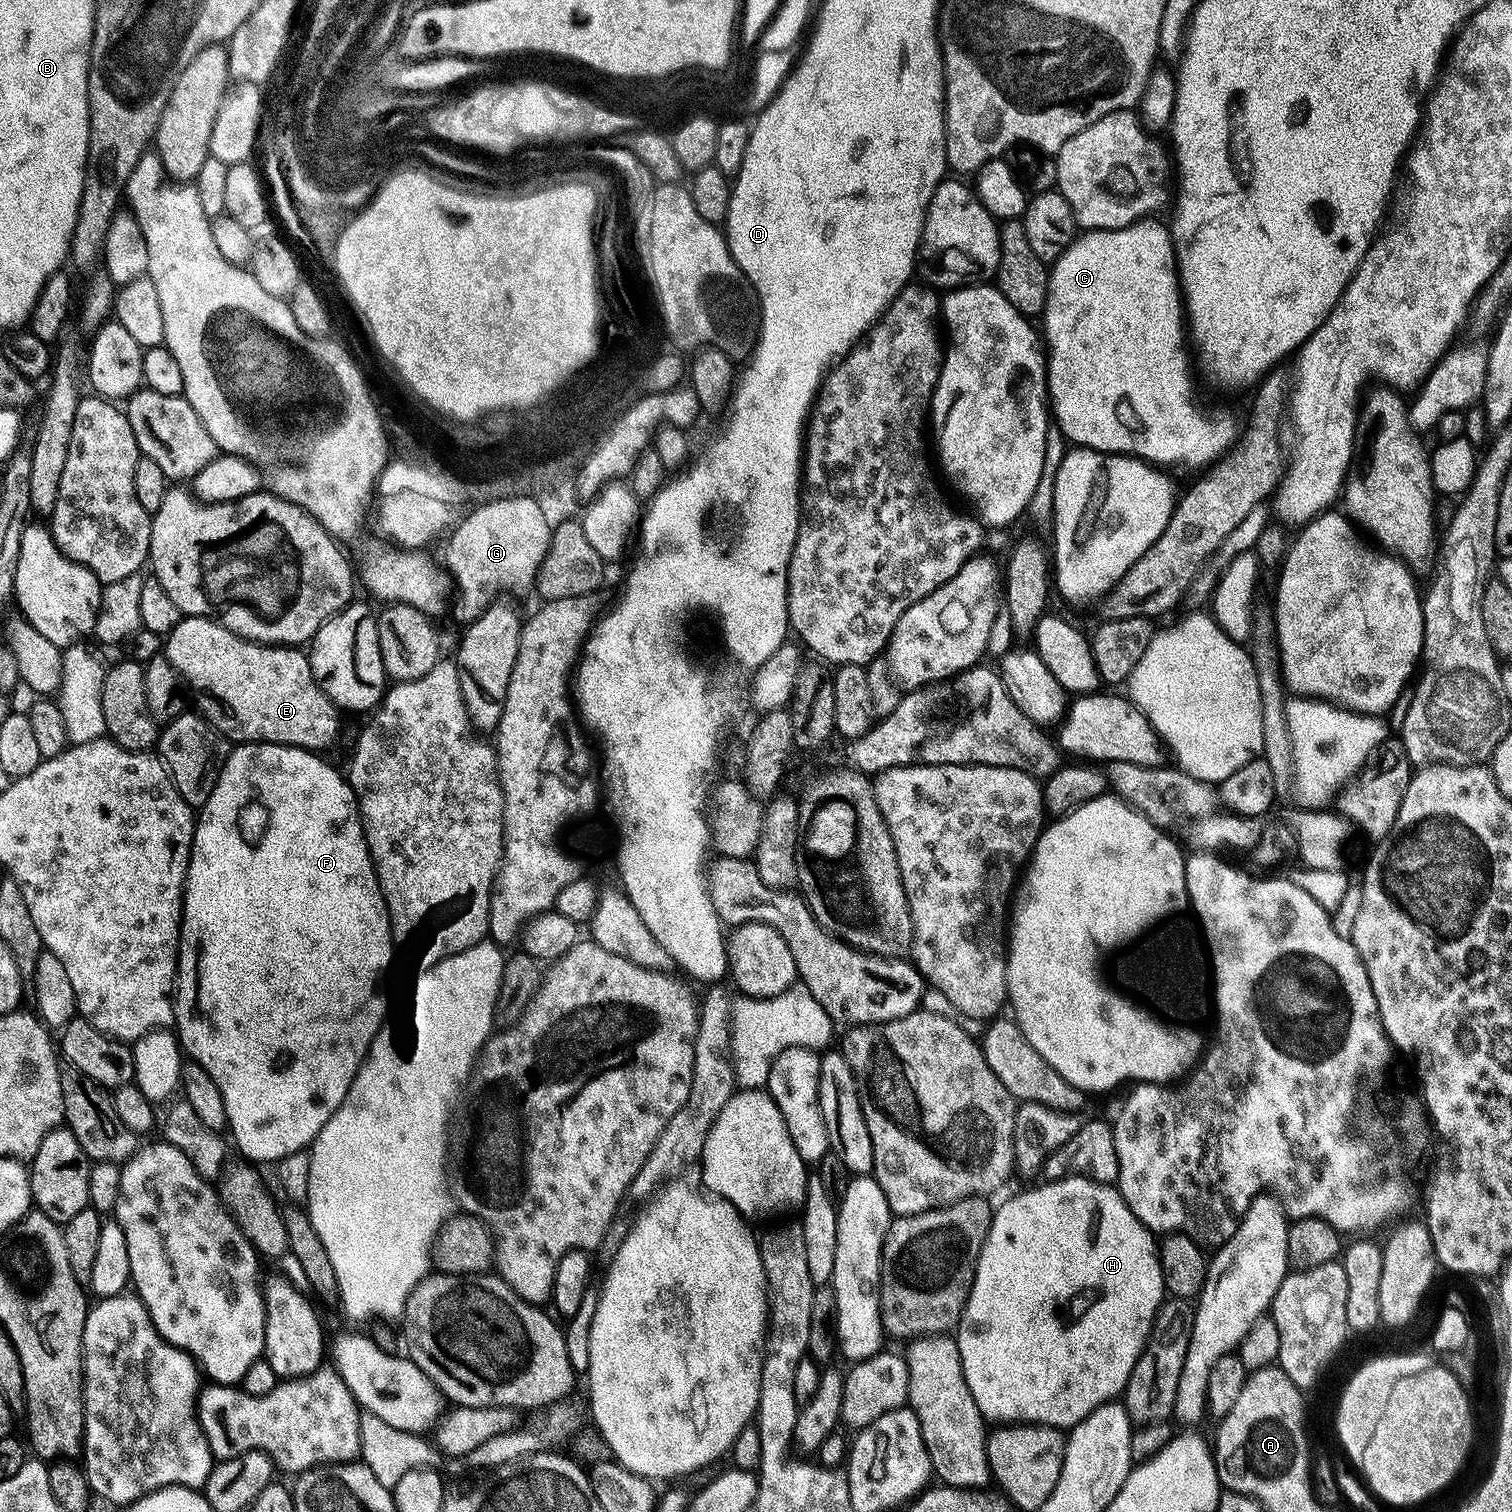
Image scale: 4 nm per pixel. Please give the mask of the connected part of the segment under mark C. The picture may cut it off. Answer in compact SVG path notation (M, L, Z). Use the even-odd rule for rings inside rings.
M1145 218L1135 220L1130 226L1118 230L1081 231L1072 241L1072 245L1051 265L1042 320L1042 336L1046 341L1046 392L1050 397L1050 412L1054 417L1055 427L1059 428L1073 445L1092 448L1095 452L1105 454L1134 456L1137 460L1143 460L1153 466L1181 464L1184 468L1207 469L1216 464L1237 443L1236 416L1230 409L1216 408L1213 412L1207 412L1198 401L1192 400L1192 368L1188 365L1188 352L1184 349L1186 313L1182 307L1172 234L1165 221L1163 224L1160 218Z

